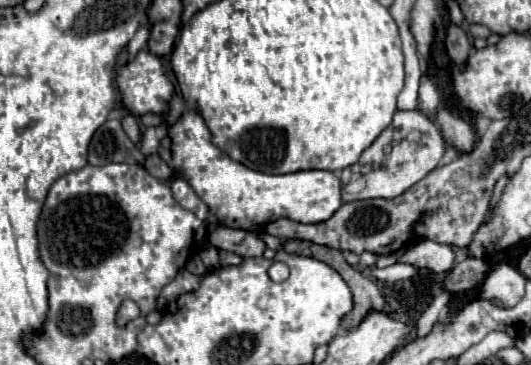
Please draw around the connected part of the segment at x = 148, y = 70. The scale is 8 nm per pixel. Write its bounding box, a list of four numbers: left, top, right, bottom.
[116,50,174,116]

